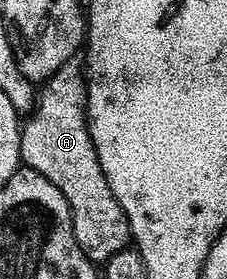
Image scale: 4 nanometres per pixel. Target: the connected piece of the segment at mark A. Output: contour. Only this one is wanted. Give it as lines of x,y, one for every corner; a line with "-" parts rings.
82,56
71,57
52,77
48,77
46,81
42,82
37,93
37,104
21,125
19,155
26,168
45,175
45,179
49,179
49,183
53,183
53,187
57,187
57,191
61,191
65,195
71,208
73,235
77,239
81,251
92,263
107,262
112,255
128,248
131,241
131,228
127,222
127,216
117,203
113,191
109,191
105,171
101,171
101,163
97,159
97,151
93,147
93,139
89,135
87,75

